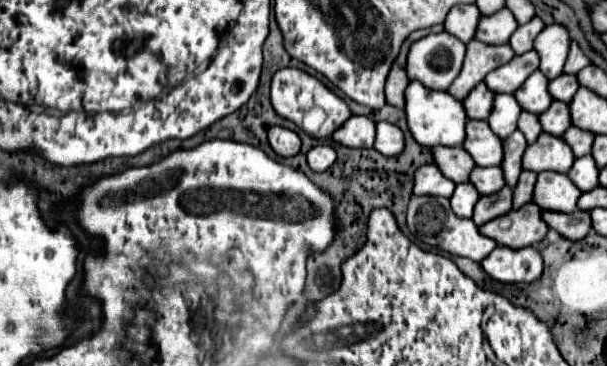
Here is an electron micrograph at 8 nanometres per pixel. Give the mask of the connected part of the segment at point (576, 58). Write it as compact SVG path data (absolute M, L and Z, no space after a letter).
M572 42L570 54L568 54L568 60L566 60L566 66L564 66L564 72L566 74L578 74L588 64L590 64L590 58L582 52L578 42Z

